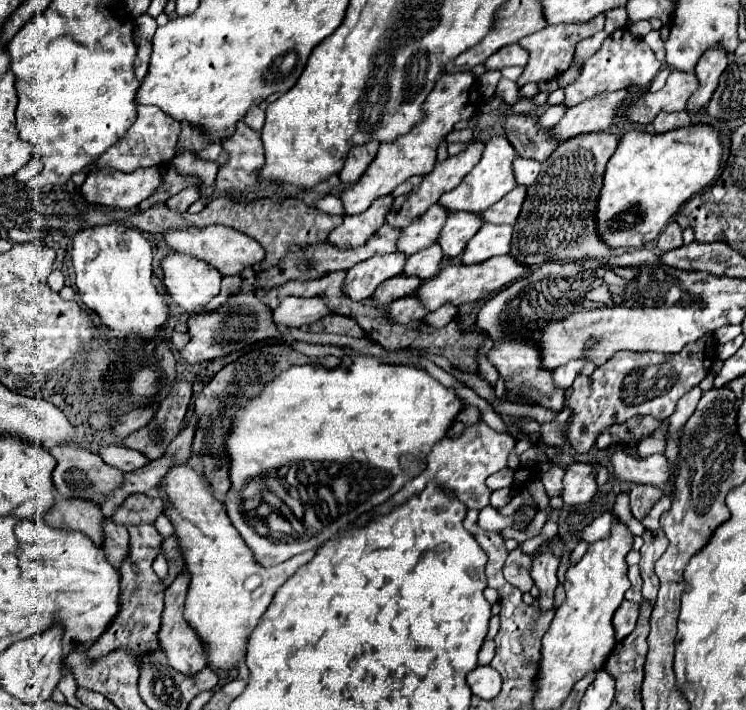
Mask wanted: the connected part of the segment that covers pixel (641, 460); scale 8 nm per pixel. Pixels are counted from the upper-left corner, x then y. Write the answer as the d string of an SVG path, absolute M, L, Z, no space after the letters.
M617 449L611 455L611 463L615 469L615 479L619 481L649 483L661 487L663 491L671 491L671 487L665 487L665 481L669 479L669 463L665 455L637 457L625 449Z

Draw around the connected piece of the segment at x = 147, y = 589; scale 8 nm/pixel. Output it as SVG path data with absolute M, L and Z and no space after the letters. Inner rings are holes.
M139 525L139 527L129 527L131 535L131 551L129 557L123 563L121 571L121 593L119 593L119 611L117 617L109 623L105 633L93 643L89 657L103 657L105 653L111 653L111 649L121 649L127 647L135 657L141 653L147 653L149 649L155 649L157 643L157 631L159 631L159 621L163 613L163 593L165 585L163 579L157 577L153 571L153 561L161 553L163 537L153 525Z

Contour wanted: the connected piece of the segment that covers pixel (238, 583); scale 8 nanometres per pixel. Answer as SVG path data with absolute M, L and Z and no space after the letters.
M177 465L165 475L161 485L169 495L167 515L173 521L175 535L179 537L179 547L185 555L187 571L191 573L191 583L185 601L185 619L207 645L207 663L211 667L237 667L245 651L245 639L259 623L275 591L299 567L307 565L307 561L315 557L317 549L305 551L285 563L263 569L255 563L251 549L247 549L237 529L231 525L223 503L207 491L205 483L201 481L195 469L191 469L189 465Z

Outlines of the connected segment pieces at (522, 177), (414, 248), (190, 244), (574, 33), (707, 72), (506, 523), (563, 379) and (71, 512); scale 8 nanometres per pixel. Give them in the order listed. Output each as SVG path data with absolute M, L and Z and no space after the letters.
M517 157L515 159L515 177L517 177L517 183L519 185L527 185L527 187L533 185L537 175L539 175L539 169L541 169L541 163Z
M439 203L431 205L431 209L423 213L423 217L417 217L409 227L403 229L403 235L397 241L397 251L411 255L435 243L439 239L439 233L447 217L449 217L449 211L443 209L443 205Z
M209 225L209 227L201 227L201 229L199 227L175 229L175 231L167 231L165 239L173 251L187 253L191 257L195 255L195 257L207 261L209 265L213 265L215 269L219 269L221 275L239 275L243 269L261 263L265 257L265 249L255 239L251 239L231 227L223 227L223 225Z
M599 15L587 23L561 23L561 25L547 25L545 29L533 33L533 35L527 35L523 37L523 41L519 41L521 47L525 47L529 51L529 63L525 65L523 69L523 75L519 77L517 85L525 85L529 81L543 81L543 79L553 79L557 75L561 75L563 71L567 71L567 67L571 65L571 59L573 59L573 53L575 53L575 43L579 39L585 39L585 37L591 37L595 35L597 31L603 29L603 23L605 23L605 15Z
M723 47L707 49L695 67L695 75L699 79L699 89L691 95L687 103L687 111L697 111L711 99L711 93L717 89L719 77L727 67L727 51Z
M485 507L479 512L477 519L479 527L485 531L495 531L504 529L507 527L515 527L515 529L521 529L527 521L519 515L512 515L504 517L497 512L497 509L494 507Z
M579 357L579 359L569 361L567 365L563 365L563 367L555 369L555 377L553 377L553 379L555 379L555 385L557 385L557 387L567 389L585 365L587 365L587 357Z
M59 499L55 509L43 515L43 521L55 529L71 529L87 535L97 547L103 547L103 511L85 499Z

